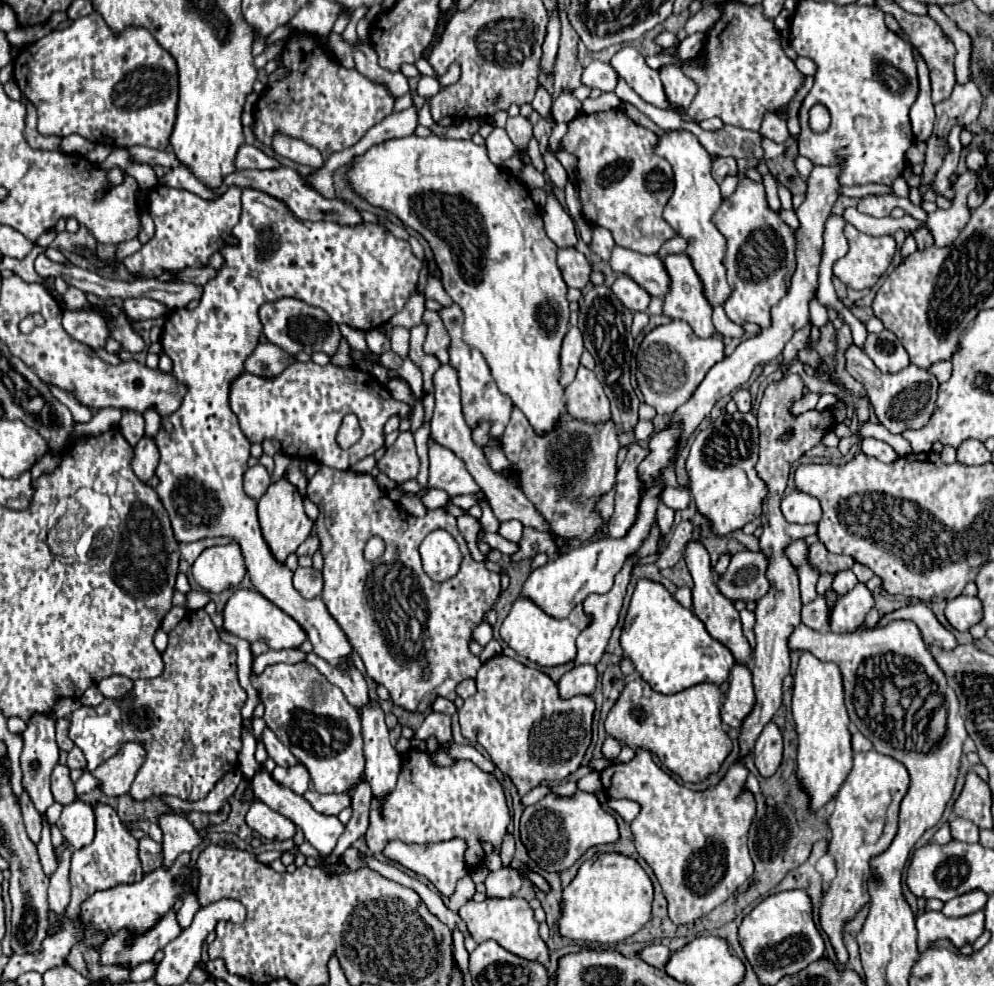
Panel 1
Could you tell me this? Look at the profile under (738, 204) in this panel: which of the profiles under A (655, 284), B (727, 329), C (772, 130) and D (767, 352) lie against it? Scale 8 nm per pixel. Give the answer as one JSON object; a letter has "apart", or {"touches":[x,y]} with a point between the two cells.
{"A":"apart","B":{"touches":[729,318]},"C":"apart","D":{"touches":[788,284]}}

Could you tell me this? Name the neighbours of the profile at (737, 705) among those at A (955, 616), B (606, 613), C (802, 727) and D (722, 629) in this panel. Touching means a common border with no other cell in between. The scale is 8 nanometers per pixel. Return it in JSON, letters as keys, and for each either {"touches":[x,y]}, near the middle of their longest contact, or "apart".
{"A":"apart","B":"apart","C":"apart","D":{"touches":[742,663]}}

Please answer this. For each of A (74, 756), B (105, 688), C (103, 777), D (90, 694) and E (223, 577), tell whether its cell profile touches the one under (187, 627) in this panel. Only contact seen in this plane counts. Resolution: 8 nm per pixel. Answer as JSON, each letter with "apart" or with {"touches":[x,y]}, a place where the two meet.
{"A":{"touches":[83,755]},"B":{"touches":[117,698]},"C":{"touches":[117,753]},"D":{"touches":[93,706]},"E":"apart"}

